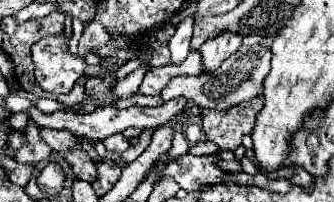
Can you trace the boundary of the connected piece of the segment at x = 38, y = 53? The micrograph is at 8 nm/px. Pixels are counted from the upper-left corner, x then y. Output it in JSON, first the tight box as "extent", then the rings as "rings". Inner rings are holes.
{"extent":[32,34,86,94],"rings":[[[64,34],[36,42],[32,46],[32,60],[38,86],[52,94],[68,94],[86,68],[82,54],[72,56],[68,52]]]}

